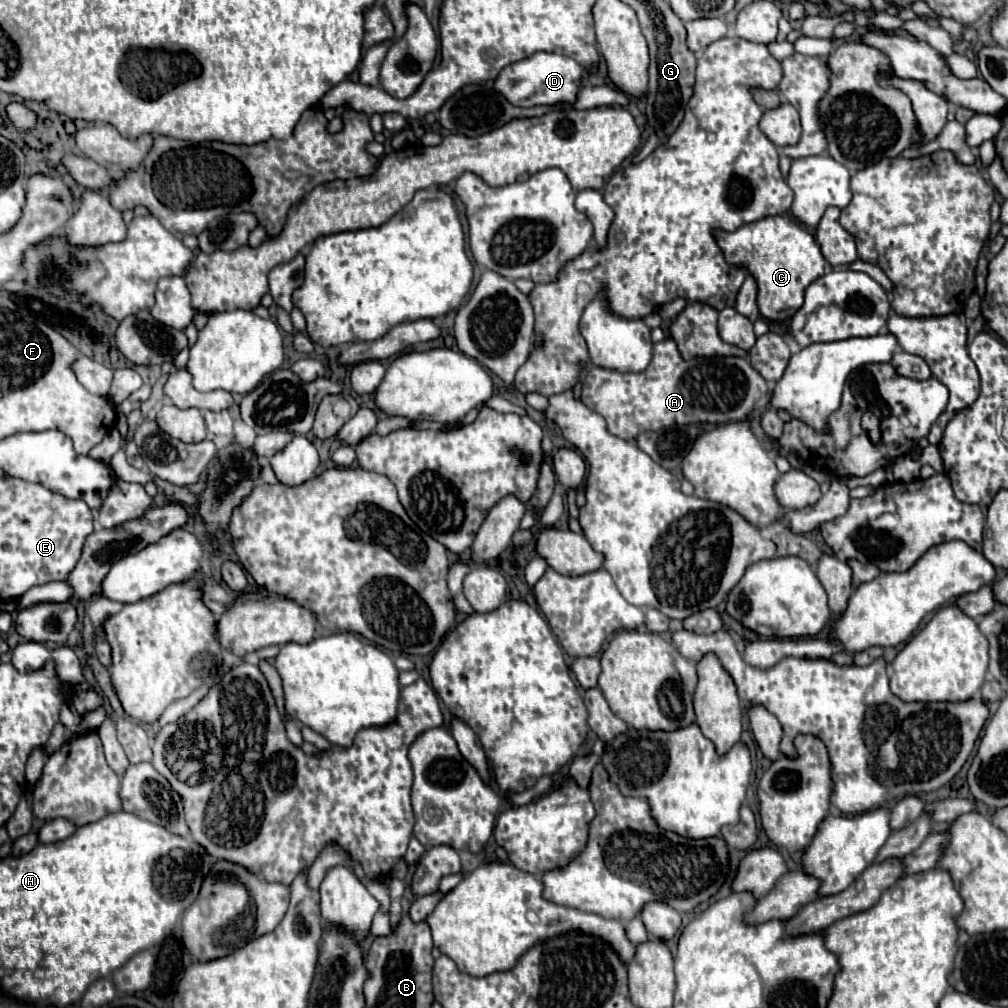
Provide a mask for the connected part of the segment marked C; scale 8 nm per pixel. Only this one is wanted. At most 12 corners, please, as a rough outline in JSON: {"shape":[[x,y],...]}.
{"shape":[[788,216],[716,240],[756,278],[760,314],[788,322],[826,272],[816,240]]}

